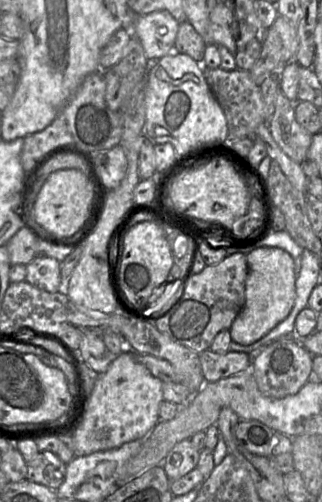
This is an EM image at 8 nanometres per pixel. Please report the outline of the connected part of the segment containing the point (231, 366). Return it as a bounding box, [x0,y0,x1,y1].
[199,349,252,382]

